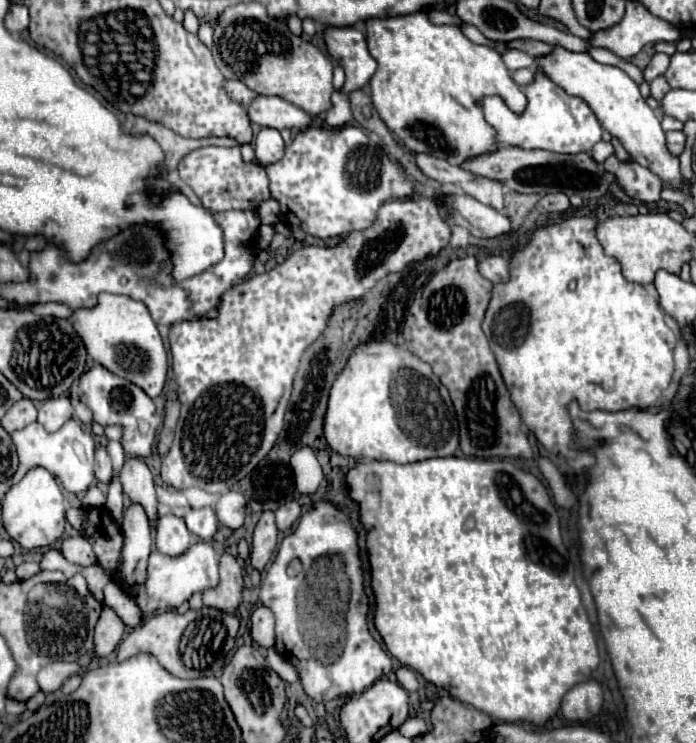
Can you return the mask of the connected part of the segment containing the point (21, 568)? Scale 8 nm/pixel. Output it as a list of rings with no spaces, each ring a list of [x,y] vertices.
[[[24,562],[15,569],[18,580],[27,580],[40,571],[39,563]]]

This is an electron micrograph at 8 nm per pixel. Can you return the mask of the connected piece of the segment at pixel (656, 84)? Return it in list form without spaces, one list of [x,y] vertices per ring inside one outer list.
[[[658,76],[652,84],[650,84],[650,92],[652,92],[652,98],[656,100],[662,100],[666,96],[666,92],[670,90],[670,84],[666,82],[664,76]]]

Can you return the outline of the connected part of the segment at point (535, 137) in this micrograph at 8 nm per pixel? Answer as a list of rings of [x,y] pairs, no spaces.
[[[536,72],[532,84],[522,88],[528,100],[524,112],[516,114],[498,96],[484,96],[478,106],[484,108],[486,122],[496,130],[496,142],[504,146],[518,146],[522,150],[550,150],[558,154],[580,154],[590,152],[596,142],[602,140],[602,126],[596,122],[592,108],[578,96],[566,94],[556,86],[544,72]]]

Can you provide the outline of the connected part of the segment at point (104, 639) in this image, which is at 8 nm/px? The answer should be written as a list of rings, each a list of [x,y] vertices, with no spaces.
[[[104,604],[100,620],[96,624],[96,634],[94,634],[96,656],[110,656],[116,650],[116,646],[122,642],[124,630],[126,630],[126,626],[118,618],[116,610]]]

